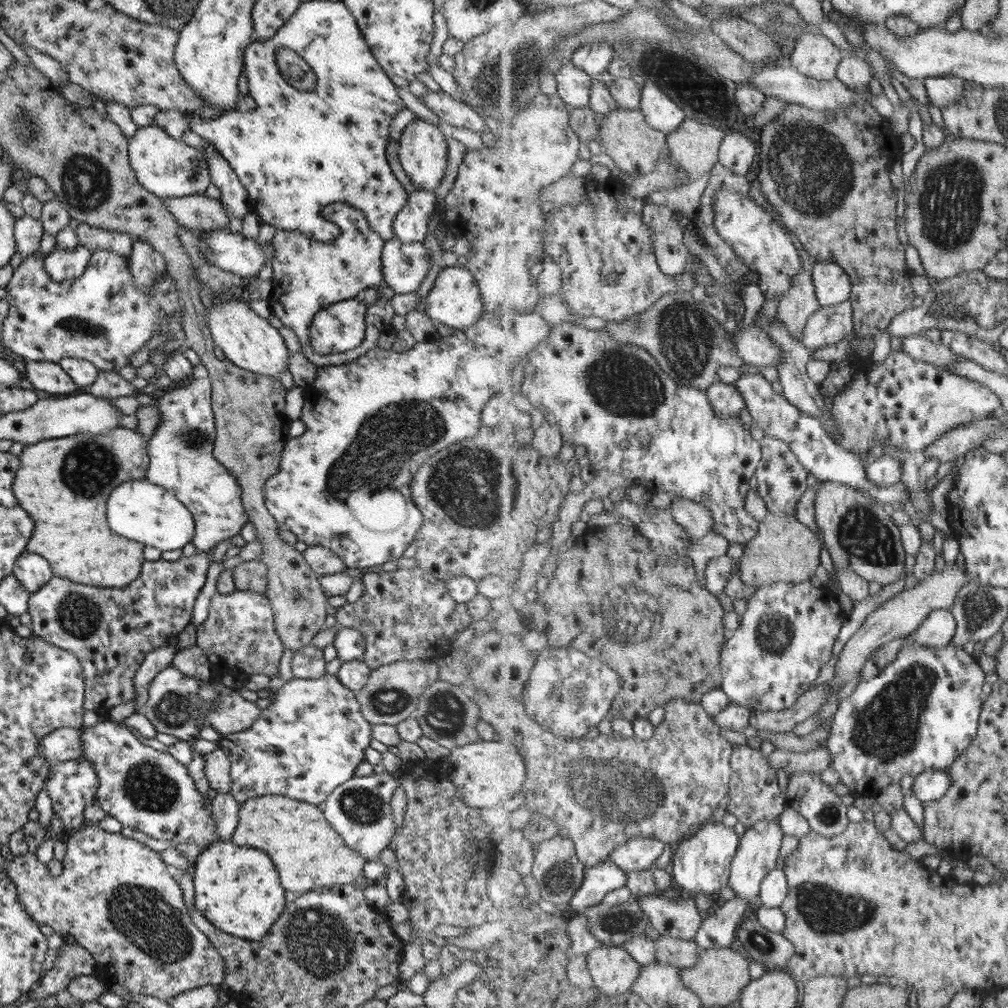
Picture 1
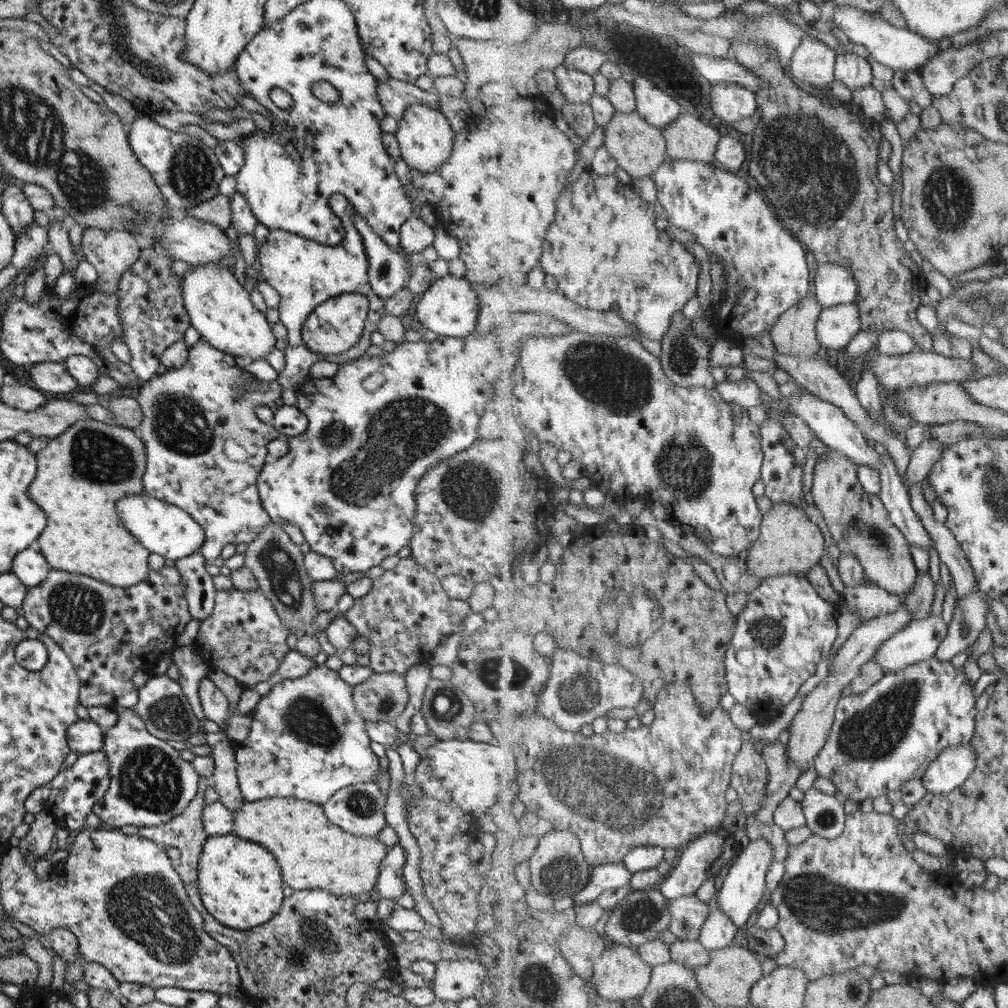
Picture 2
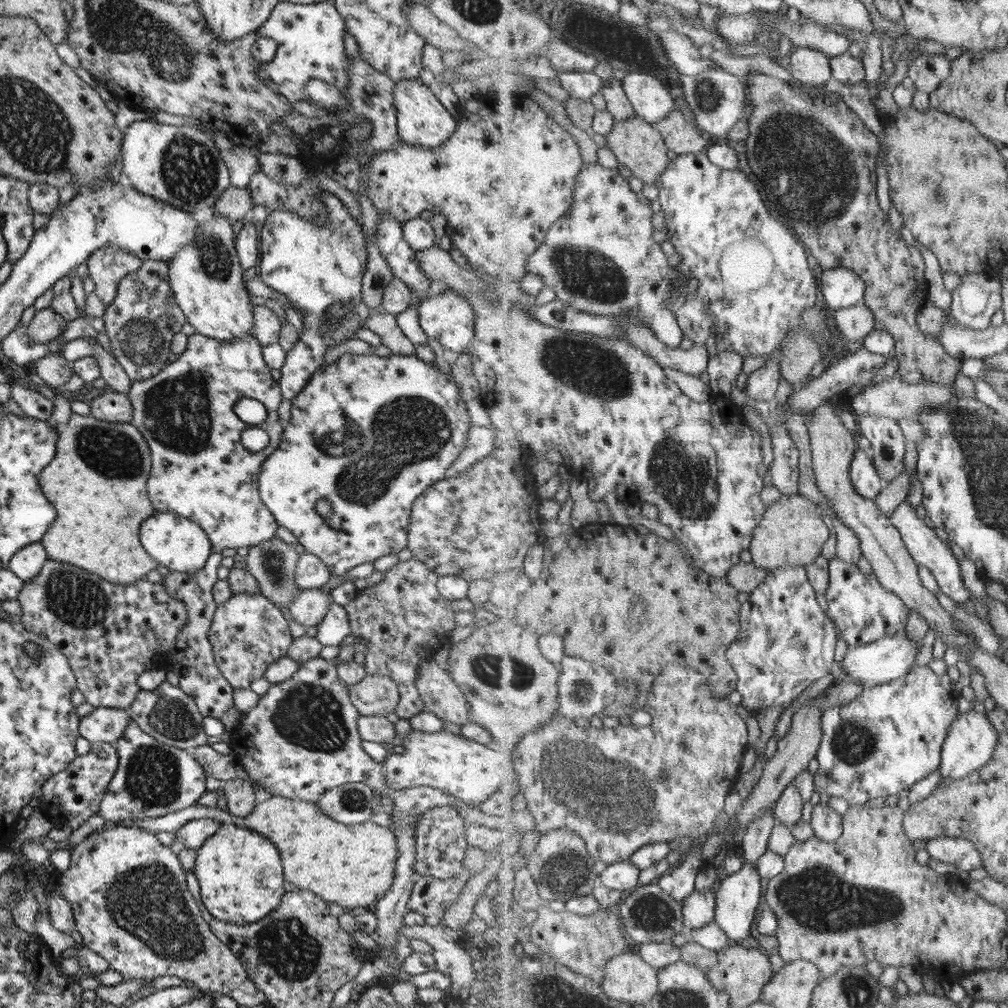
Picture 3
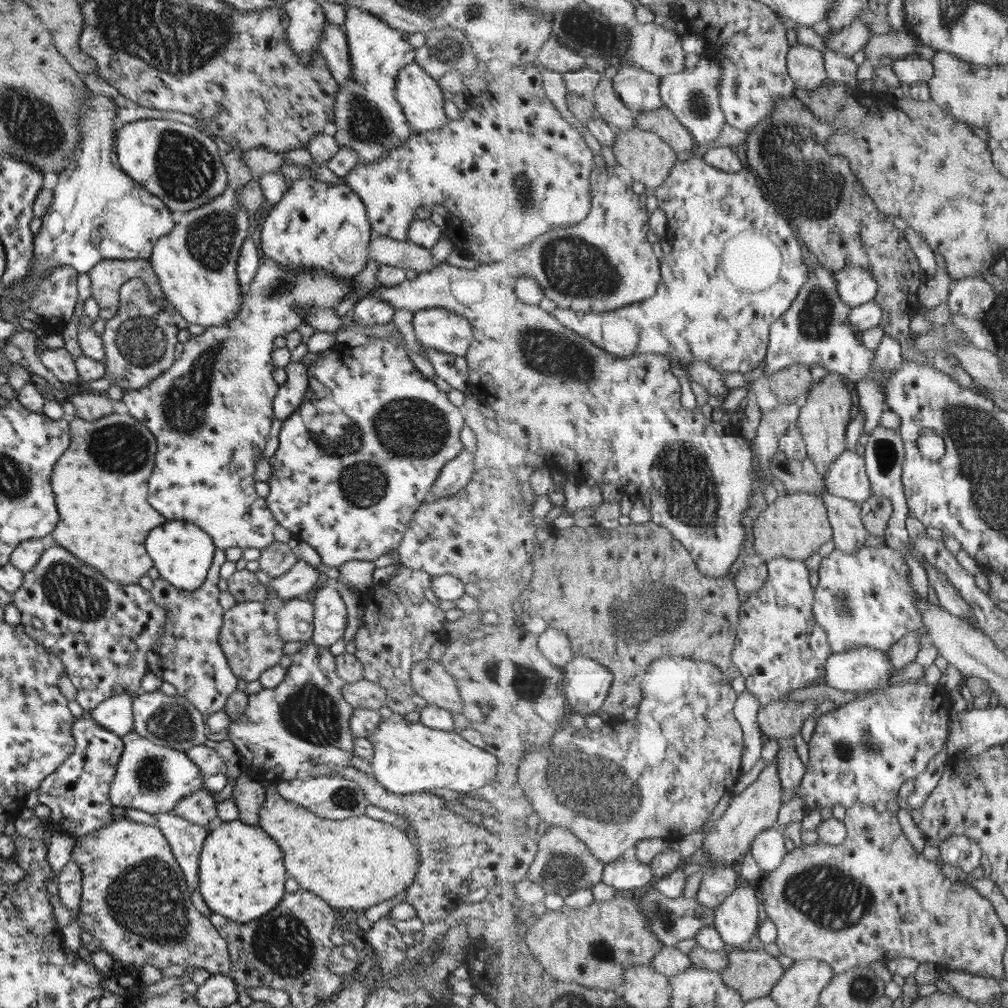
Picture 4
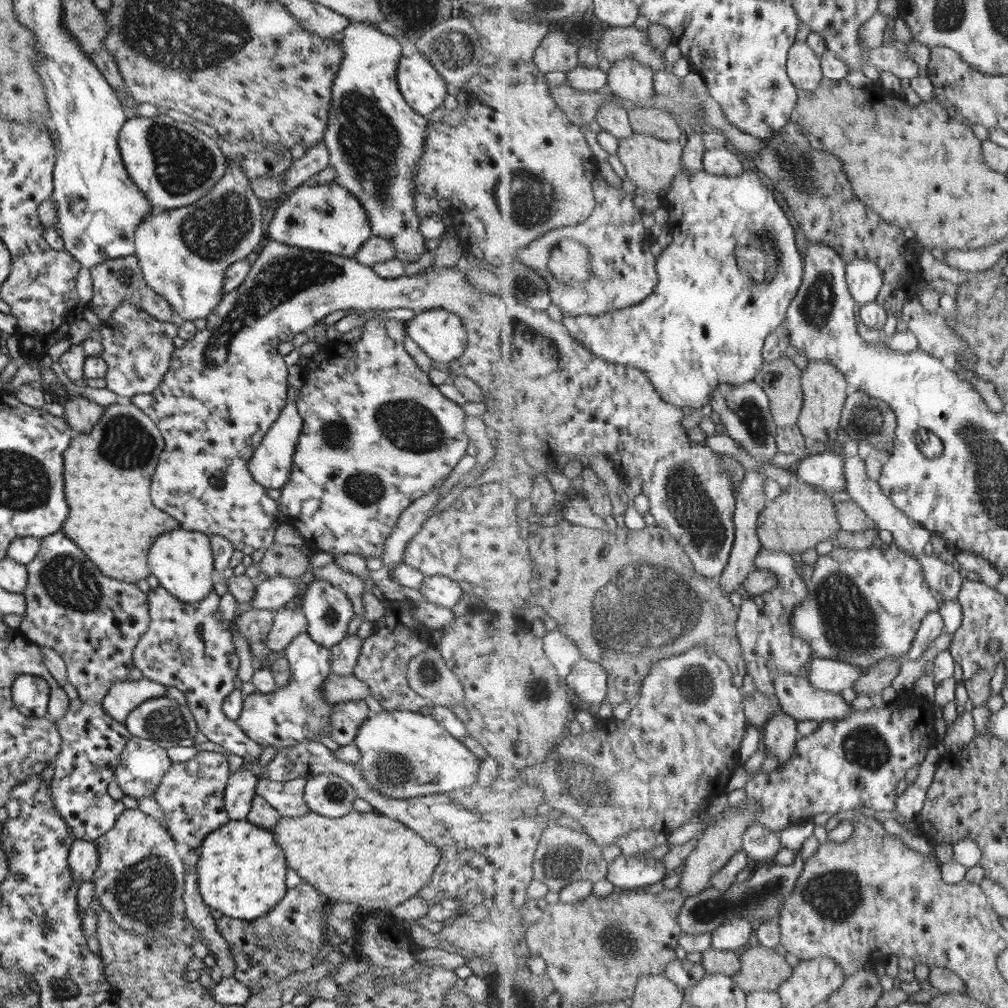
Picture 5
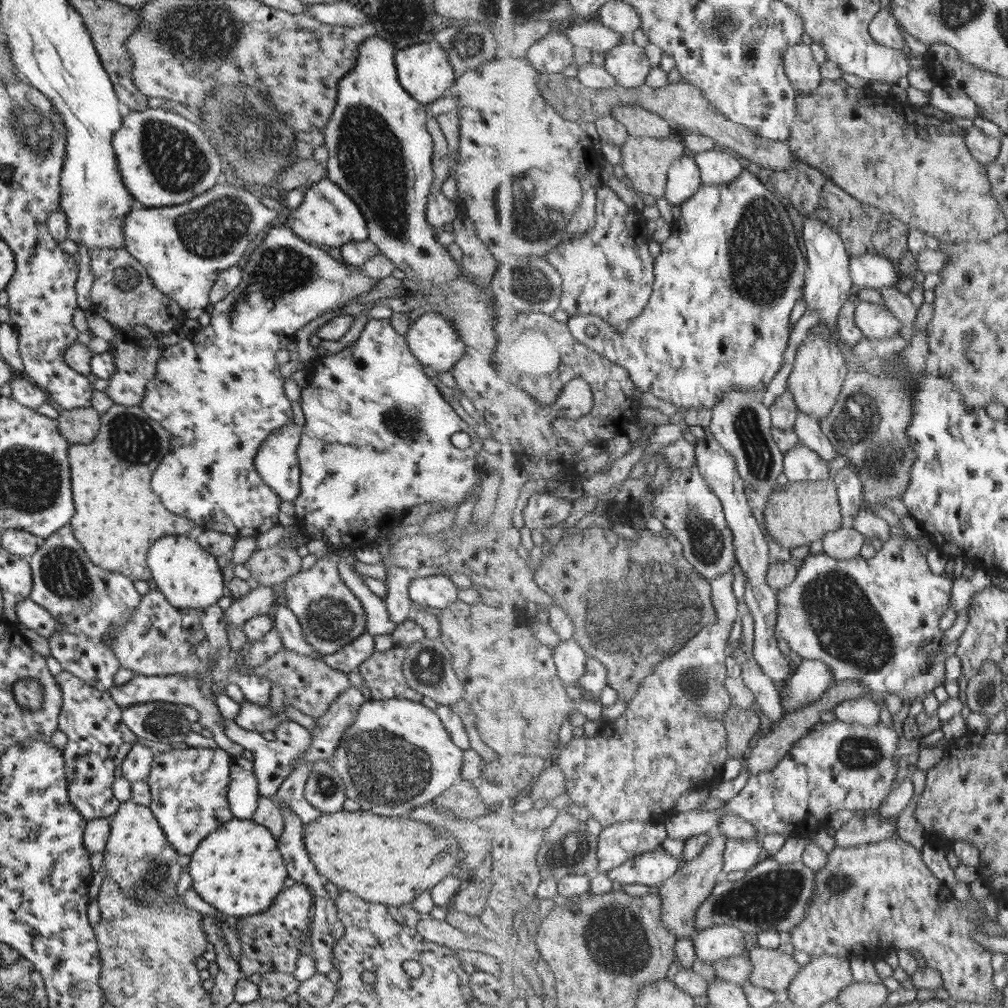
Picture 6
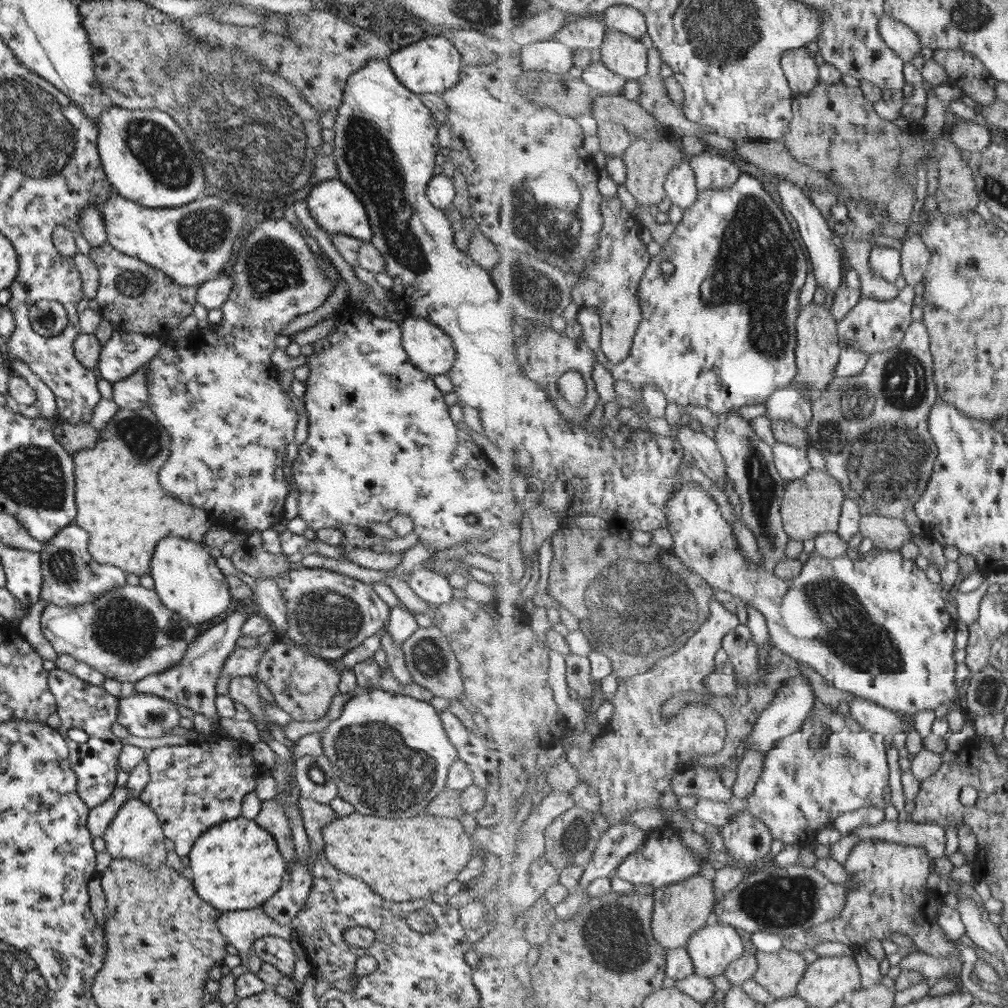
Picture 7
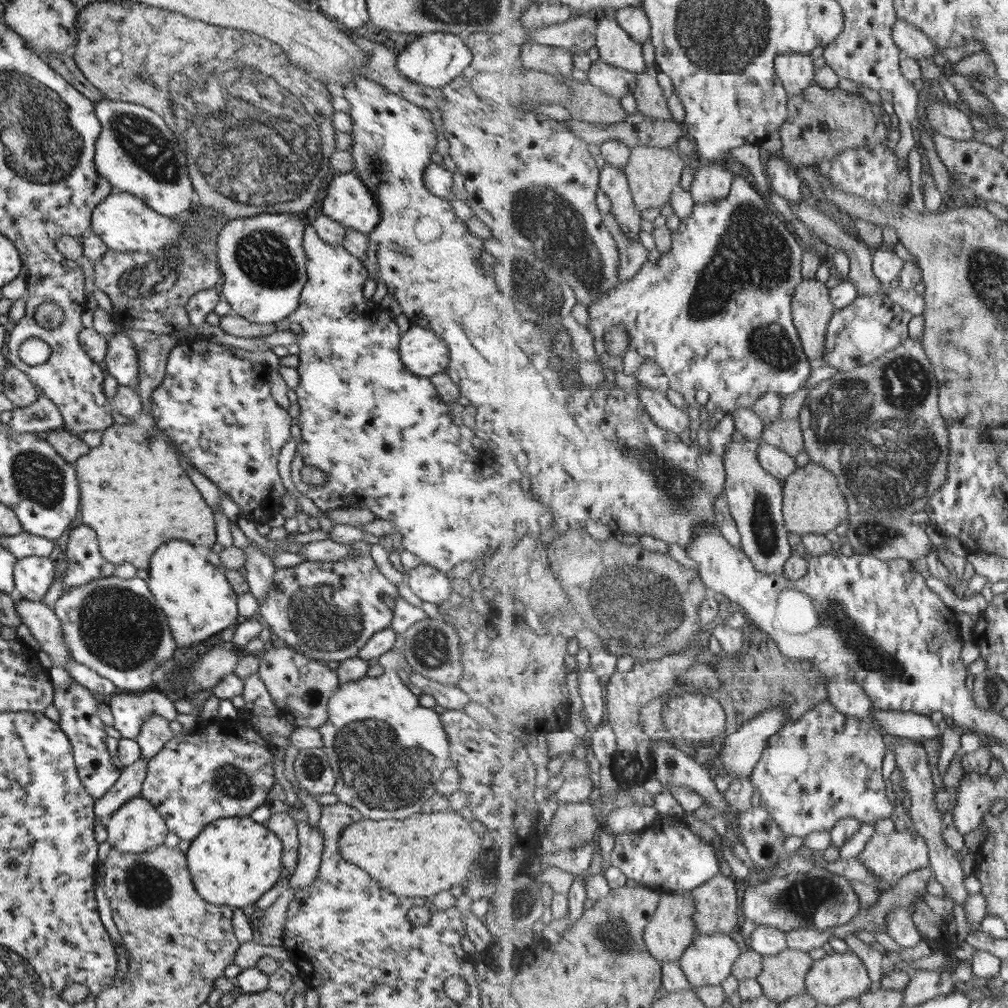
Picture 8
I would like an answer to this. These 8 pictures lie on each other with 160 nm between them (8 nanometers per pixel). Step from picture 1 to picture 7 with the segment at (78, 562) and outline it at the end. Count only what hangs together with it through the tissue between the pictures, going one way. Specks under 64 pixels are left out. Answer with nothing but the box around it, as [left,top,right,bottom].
[72,406,213,577]

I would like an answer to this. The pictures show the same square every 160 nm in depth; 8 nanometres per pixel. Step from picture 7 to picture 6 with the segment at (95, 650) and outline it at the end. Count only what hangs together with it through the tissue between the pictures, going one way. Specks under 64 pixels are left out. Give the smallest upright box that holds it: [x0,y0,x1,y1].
[14,590,233,689]

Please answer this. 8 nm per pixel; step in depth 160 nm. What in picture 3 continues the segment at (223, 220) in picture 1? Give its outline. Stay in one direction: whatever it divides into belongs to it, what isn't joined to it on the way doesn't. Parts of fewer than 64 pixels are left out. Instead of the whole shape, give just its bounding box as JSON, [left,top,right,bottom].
[213,186,254,224]

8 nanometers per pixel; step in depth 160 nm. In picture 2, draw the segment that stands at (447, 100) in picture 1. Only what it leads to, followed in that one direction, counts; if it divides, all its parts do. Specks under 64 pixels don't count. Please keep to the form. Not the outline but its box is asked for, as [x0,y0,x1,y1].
[376,77,441,119]

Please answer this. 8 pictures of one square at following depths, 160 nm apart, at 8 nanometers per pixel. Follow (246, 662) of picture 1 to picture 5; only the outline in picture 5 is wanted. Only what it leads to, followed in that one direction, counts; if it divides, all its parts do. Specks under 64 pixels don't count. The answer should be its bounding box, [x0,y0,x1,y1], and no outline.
[232,607,274,668]

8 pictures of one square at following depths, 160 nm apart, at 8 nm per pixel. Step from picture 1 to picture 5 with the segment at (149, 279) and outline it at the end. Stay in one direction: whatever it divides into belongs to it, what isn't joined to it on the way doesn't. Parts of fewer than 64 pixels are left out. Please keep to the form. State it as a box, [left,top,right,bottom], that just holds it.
[99,301,178,401]

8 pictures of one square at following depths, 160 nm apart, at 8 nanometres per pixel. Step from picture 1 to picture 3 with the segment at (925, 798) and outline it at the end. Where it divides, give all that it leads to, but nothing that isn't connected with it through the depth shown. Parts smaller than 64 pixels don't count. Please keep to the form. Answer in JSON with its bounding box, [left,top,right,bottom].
[940,710,1001,778]

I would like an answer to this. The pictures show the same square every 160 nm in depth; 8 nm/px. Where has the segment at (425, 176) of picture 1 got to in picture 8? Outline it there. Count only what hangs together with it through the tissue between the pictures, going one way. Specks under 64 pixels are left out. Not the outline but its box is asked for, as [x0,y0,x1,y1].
[396,32,472,89]

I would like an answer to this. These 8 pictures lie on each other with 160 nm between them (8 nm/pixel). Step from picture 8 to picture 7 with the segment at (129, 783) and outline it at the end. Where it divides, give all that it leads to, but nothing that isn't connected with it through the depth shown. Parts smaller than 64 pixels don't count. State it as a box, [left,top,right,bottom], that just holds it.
[86,783,130,839]

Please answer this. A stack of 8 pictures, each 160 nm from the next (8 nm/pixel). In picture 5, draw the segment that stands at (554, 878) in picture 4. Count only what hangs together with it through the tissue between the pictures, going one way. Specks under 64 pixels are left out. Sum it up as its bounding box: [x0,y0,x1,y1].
[535,823,613,892]

